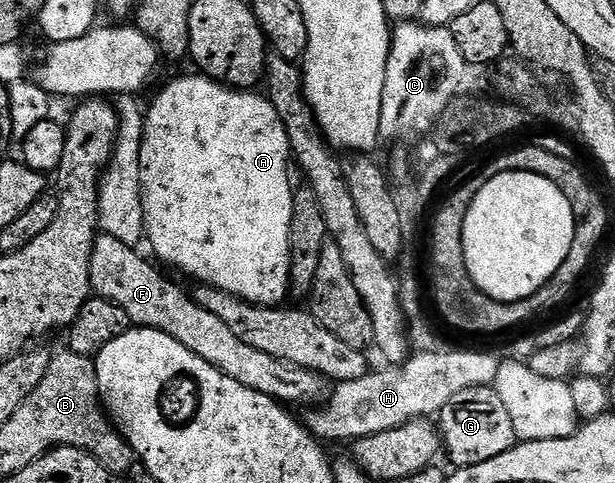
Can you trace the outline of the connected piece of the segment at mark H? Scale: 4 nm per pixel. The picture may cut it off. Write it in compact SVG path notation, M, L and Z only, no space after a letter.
M445 350L442 353L415 353L401 366L388 366L378 372L372 370L358 380L335 383L331 387L330 397L320 404L325 406L309 412L306 425L317 440L348 444L358 438L404 426L416 418L439 415L441 408L458 392L493 385L498 366L497 358L482 352Z

